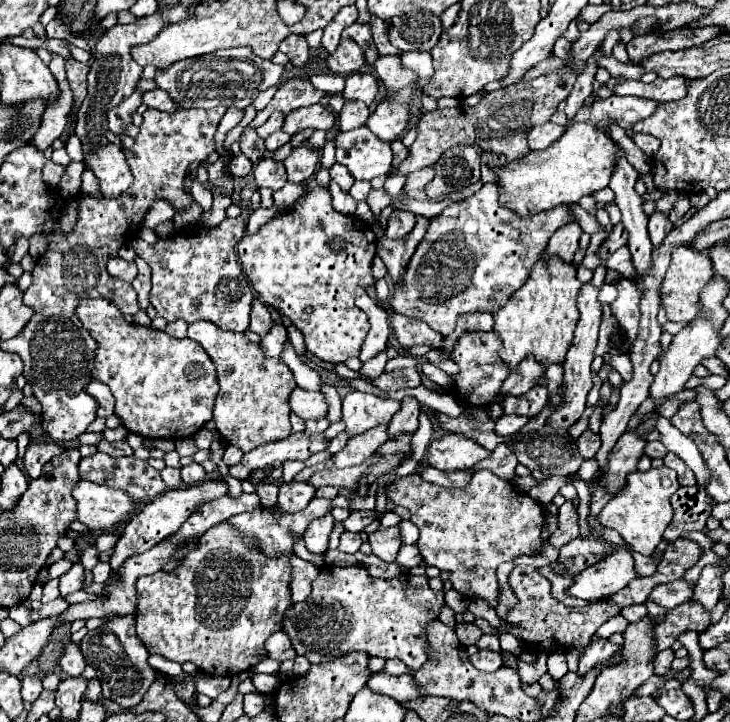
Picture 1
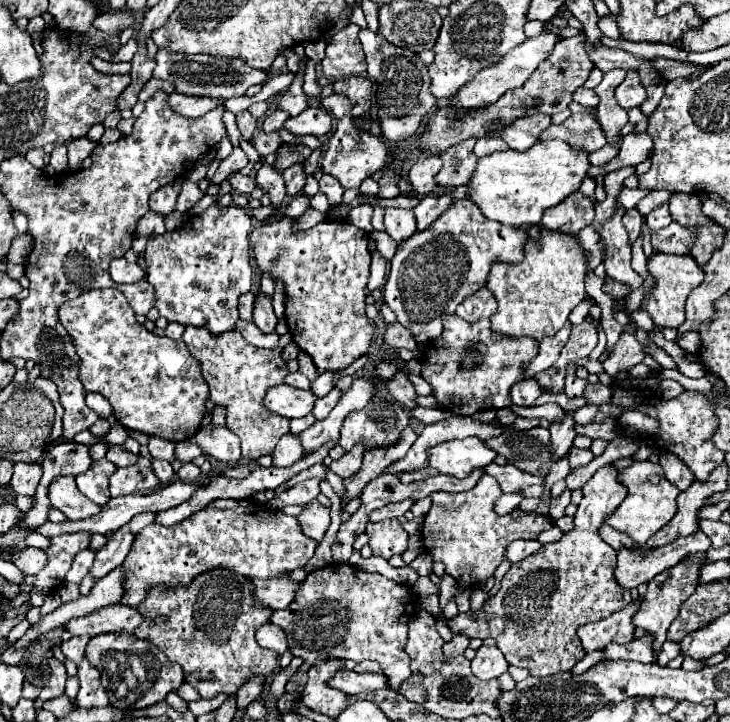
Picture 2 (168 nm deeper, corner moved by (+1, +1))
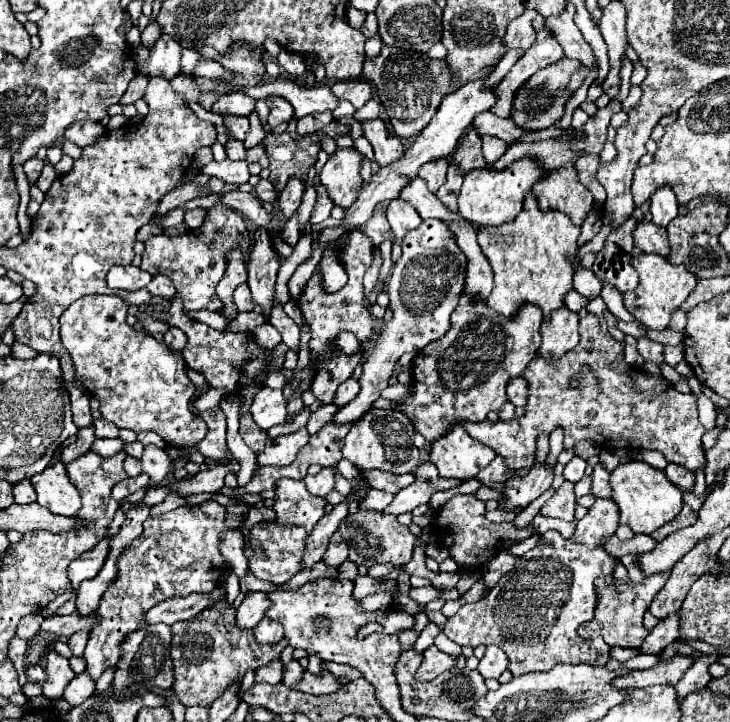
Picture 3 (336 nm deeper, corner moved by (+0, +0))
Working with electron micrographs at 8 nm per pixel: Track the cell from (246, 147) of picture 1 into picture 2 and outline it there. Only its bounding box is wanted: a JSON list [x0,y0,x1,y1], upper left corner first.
[236,111,258,141]

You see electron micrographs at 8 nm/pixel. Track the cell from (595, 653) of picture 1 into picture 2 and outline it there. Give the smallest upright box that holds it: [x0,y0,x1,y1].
[578,601,640,653]

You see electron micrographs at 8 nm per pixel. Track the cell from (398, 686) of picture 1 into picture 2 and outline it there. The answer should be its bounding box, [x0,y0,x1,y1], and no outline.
[328,669,388,695]

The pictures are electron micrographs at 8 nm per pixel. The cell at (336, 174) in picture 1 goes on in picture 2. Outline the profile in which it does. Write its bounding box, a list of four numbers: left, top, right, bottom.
[320,175,342,207]

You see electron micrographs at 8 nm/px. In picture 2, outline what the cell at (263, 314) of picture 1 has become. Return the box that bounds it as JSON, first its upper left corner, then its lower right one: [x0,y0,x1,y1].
[238,293,254,321]

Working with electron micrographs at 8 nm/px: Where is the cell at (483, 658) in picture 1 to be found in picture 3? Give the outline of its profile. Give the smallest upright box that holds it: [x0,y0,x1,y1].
[479,646,507,678]

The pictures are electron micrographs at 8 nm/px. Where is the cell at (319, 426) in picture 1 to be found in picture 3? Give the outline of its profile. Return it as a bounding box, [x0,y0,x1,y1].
[333,378,359,406]

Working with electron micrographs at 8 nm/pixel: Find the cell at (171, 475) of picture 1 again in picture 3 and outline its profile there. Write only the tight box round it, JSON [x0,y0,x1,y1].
[141,446,173,484]

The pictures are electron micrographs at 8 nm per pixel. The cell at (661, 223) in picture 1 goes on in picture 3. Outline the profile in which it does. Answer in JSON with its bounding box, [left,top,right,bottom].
[649,186,679,226]

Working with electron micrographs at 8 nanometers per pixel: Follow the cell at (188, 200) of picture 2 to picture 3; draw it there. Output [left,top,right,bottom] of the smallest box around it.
[159,208,185,228]

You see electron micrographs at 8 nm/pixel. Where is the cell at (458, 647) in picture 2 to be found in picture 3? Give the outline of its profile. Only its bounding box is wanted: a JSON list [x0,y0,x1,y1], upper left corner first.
[417,646,457,682]

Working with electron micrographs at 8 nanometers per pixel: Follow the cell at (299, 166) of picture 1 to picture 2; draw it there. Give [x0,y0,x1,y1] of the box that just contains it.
[282,167,306,197]

